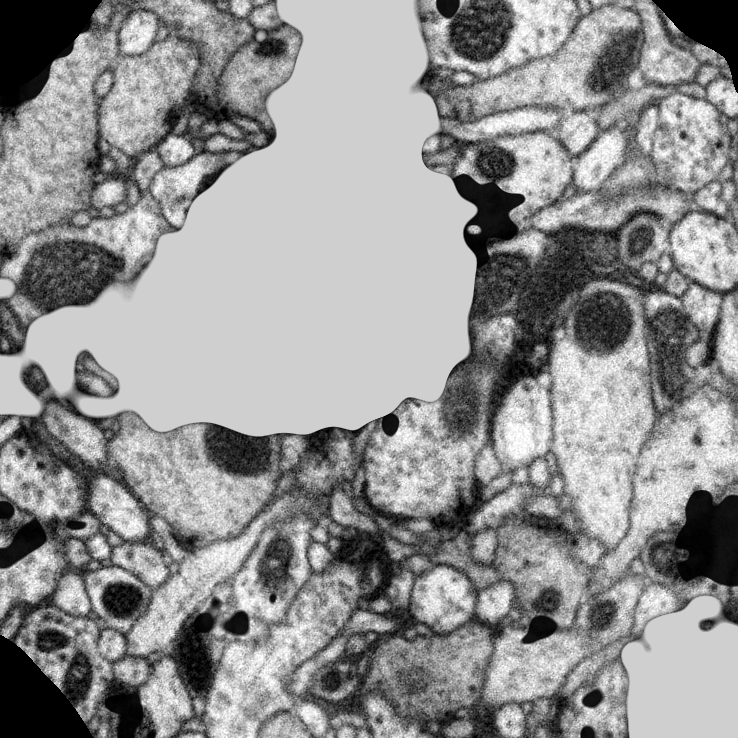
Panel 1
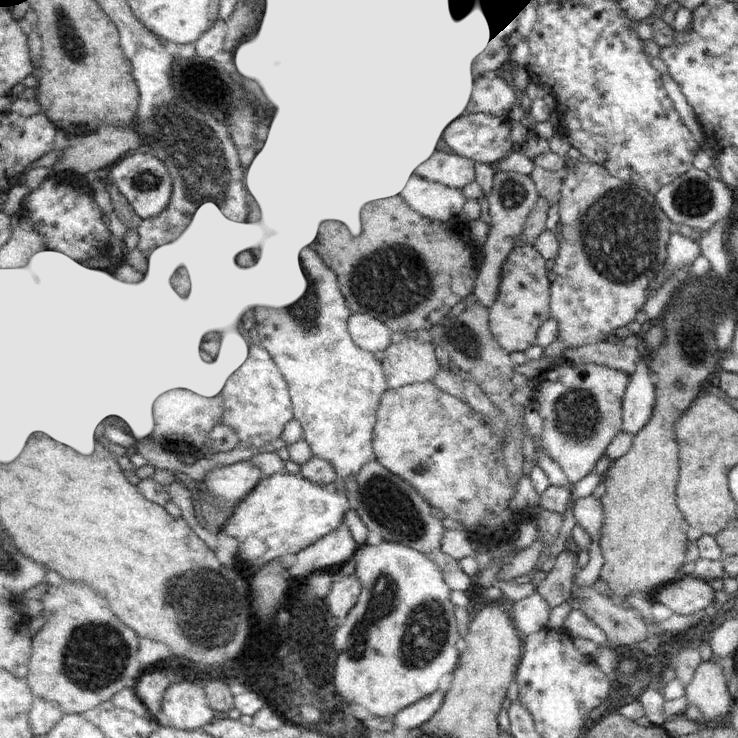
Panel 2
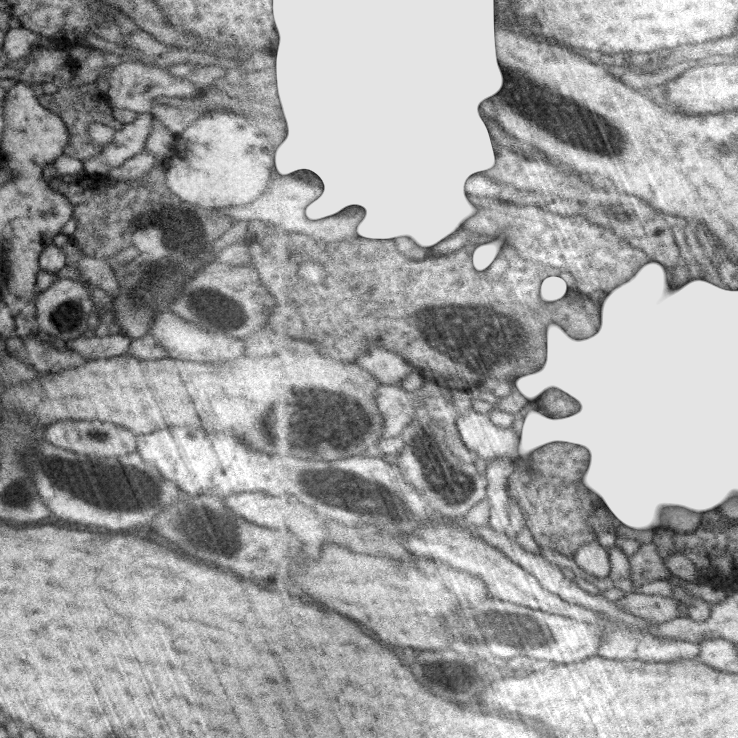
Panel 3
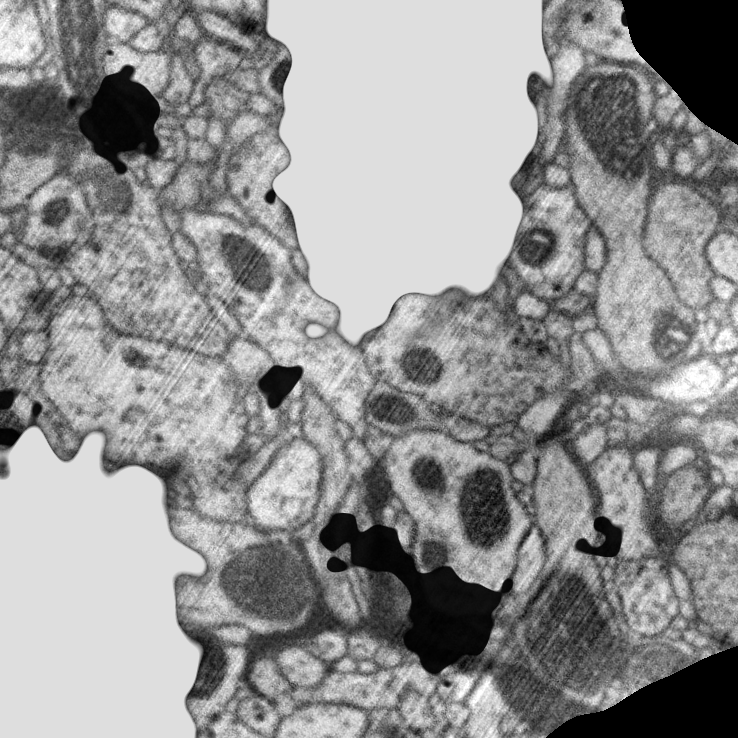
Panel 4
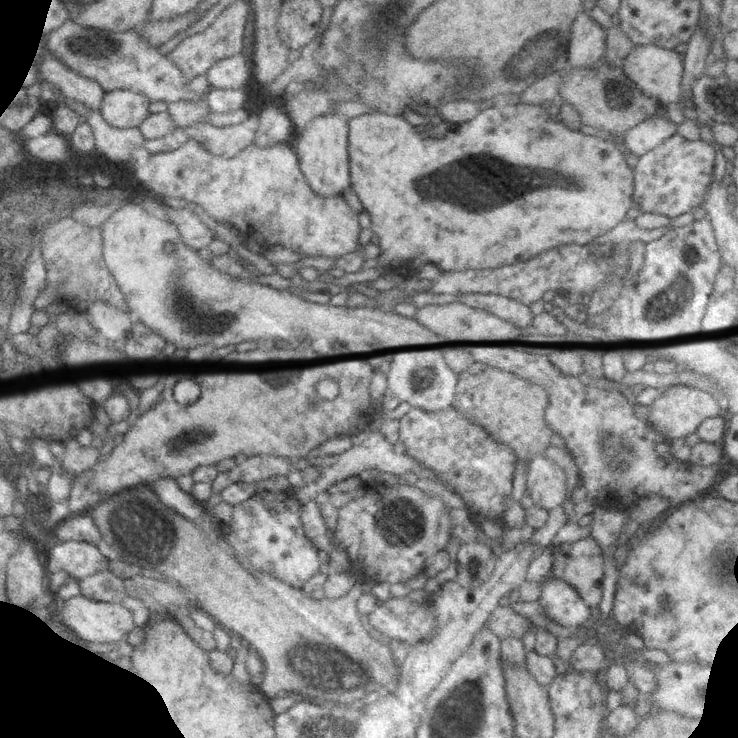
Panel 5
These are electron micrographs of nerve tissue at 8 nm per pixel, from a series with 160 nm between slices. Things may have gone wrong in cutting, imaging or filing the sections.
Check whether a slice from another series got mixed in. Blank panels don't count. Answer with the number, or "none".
3

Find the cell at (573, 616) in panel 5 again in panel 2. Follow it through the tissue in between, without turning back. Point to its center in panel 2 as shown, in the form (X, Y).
(482, 138)

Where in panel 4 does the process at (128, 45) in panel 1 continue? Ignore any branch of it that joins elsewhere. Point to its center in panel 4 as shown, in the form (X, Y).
(729, 258)

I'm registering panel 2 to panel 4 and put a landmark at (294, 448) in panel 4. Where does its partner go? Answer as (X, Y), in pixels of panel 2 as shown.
(275, 493)

